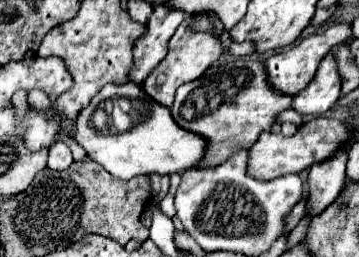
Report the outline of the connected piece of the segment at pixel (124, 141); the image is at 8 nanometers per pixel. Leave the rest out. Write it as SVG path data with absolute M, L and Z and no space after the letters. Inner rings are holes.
M134 82L108 84L106 88L102 88L100 94L94 96L94 100L90 100L90 104L78 116L74 140L84 146L86 154L92 160L102 164L112 176L116 176L120 180L130 180L130 178L140 176L140 174L160 174L160 176L174 174L174 172L180 174L184 170L196 168L202 162L202 154L206 152L206 138L202 138L200 134L178 128L170 110L166 106L158 106L158 102L148 98L148 94L142 90L142 86L134 84ZM116 96L118 98L130 98L130 100L136 100L136 98L144 100L150 116L148 116L148 120L140 122L138 126L134 126L126 132L100 134L98 128L92 124L92 114L96 112L100 102L104 102L108 98L116 98Z

